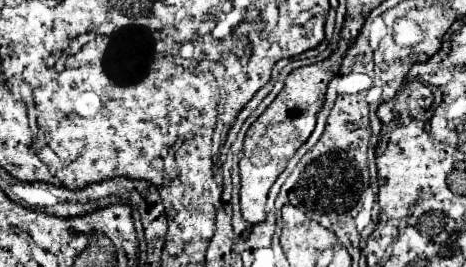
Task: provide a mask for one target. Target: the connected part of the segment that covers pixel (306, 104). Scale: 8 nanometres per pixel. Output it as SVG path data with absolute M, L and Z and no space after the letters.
M341 34L339 48L323 62L295 68L287 80L283 90L277 94L277 98L267 106L267 110L249 126L245 142L243 142L243 154L239 160L239 174L241 174L241 214L247 222L259 224L265 222L265 202L267 192L277 180L277 176L287 168L287 162L297 152L297 148L311 136L317 120L317 112L321 110L325 102L325 90L329 80L339 72L341 58L345 50L349 48L351 36Z

